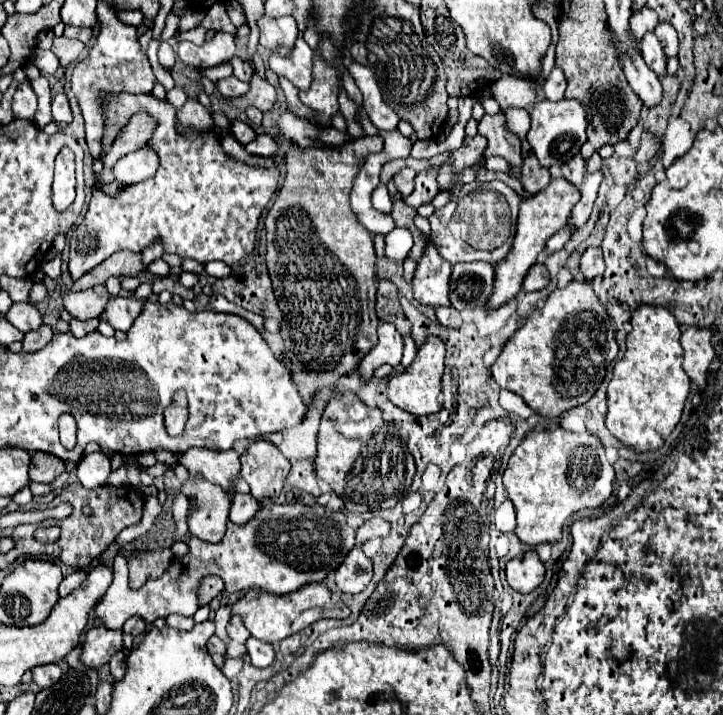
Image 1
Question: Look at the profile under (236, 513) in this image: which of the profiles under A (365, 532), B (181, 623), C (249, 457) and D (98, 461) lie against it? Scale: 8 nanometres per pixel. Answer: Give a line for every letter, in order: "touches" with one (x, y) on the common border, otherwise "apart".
A: apart
B: apart
C: touches (254, 497)
D: apart

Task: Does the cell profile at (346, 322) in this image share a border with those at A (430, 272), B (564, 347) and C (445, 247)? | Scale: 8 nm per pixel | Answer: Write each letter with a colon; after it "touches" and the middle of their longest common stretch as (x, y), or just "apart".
A: apart
B: apart
C: apart

